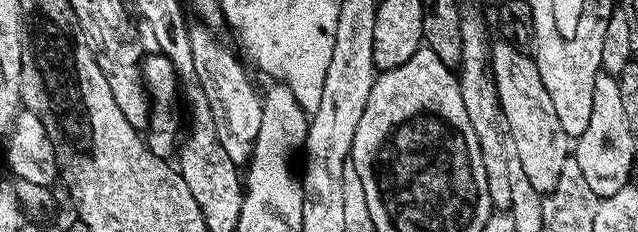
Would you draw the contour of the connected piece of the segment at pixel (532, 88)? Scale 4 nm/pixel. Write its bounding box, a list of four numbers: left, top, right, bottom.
[489,40,571,192]

